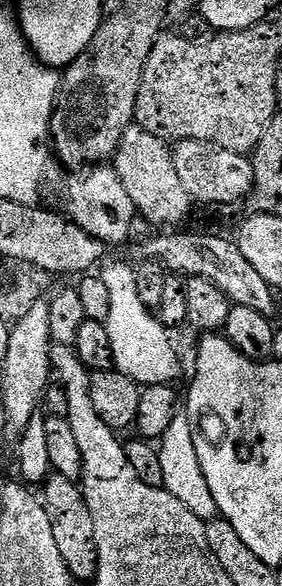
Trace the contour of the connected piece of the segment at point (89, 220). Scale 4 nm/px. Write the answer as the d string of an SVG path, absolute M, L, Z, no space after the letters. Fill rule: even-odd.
M96 165L83 173L72 173L64 183L64 207L69 219L86 233L90 233L101 242L124 243L132 231L132 222L137 222L138 212L126 185L118 177L115 166Z

